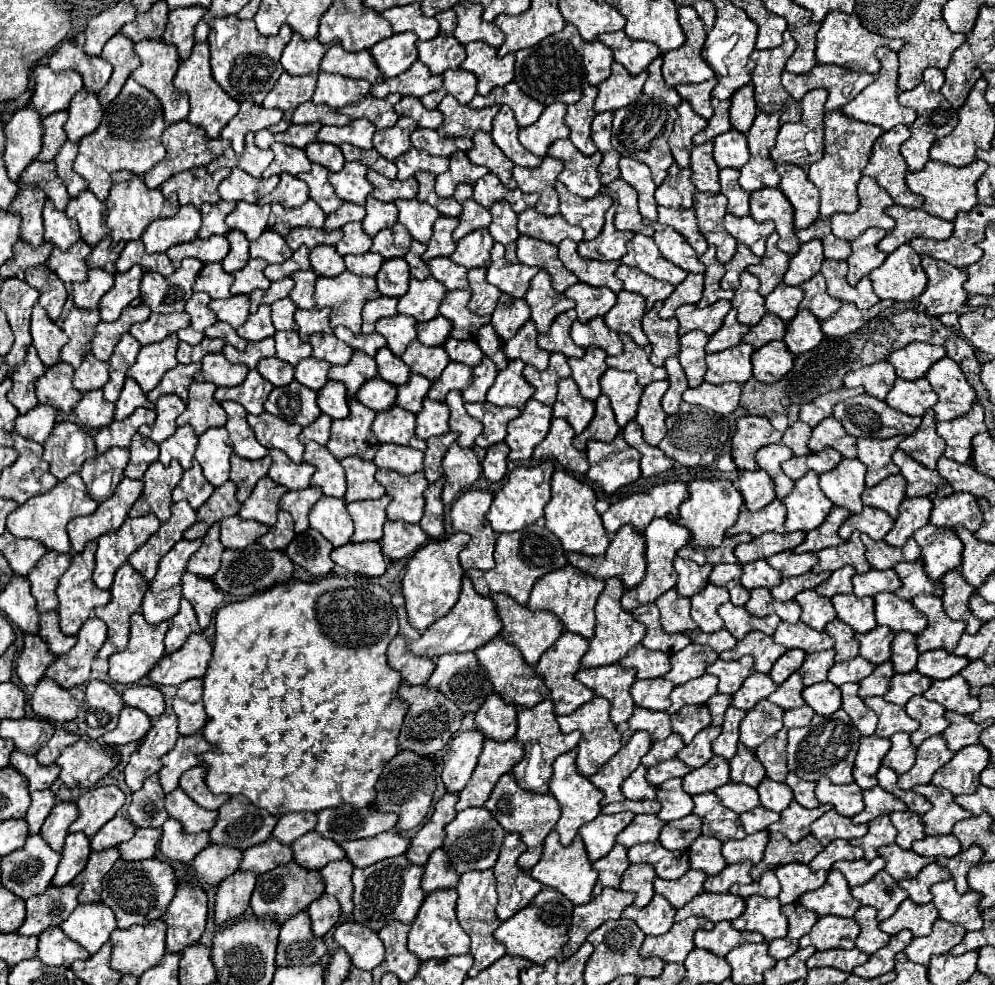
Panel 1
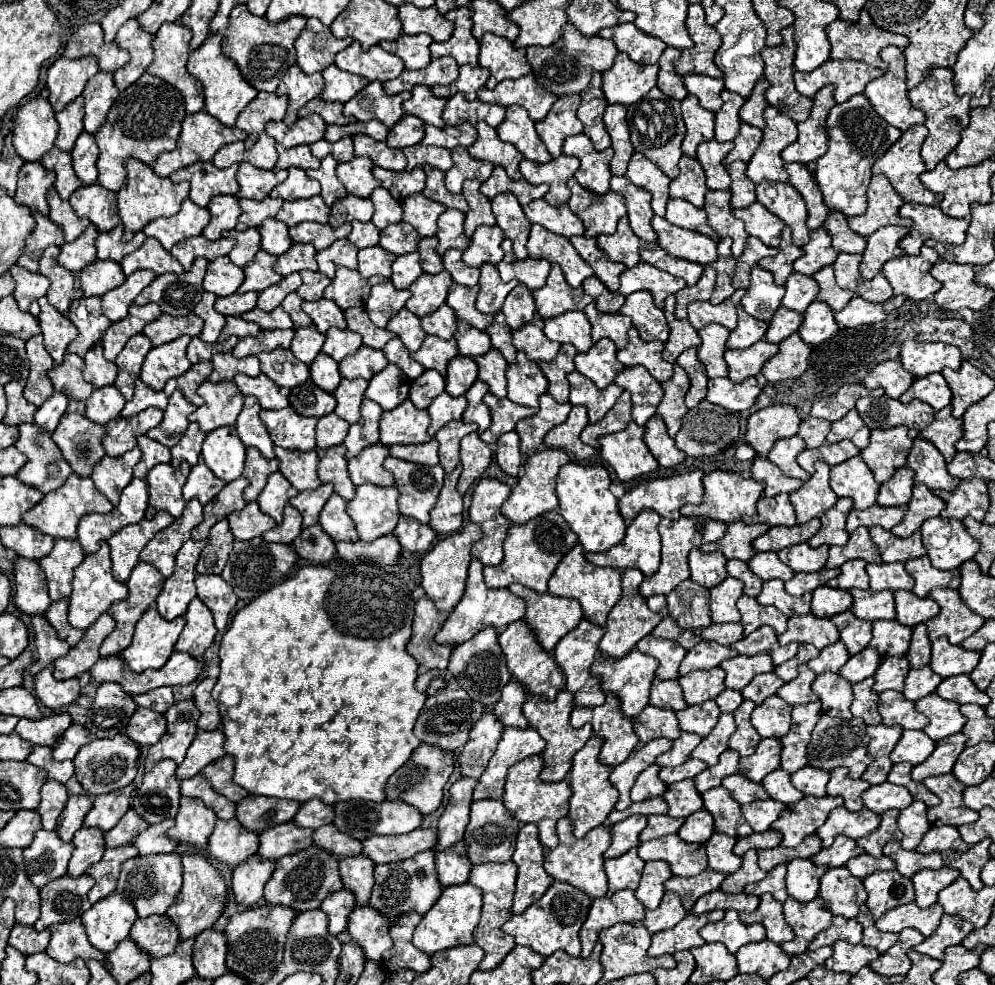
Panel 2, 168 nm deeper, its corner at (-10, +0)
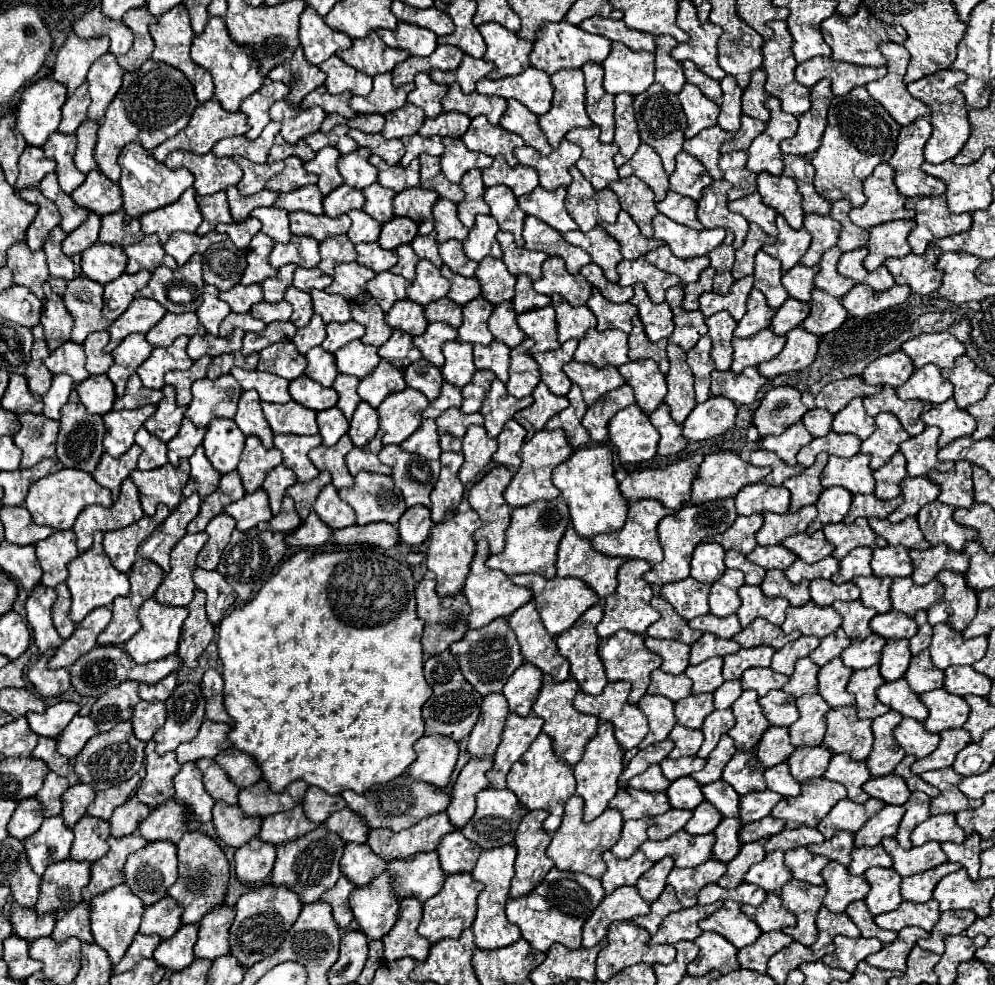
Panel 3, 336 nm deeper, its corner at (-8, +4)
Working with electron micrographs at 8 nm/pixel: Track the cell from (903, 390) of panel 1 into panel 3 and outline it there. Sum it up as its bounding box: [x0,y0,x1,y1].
[896,364,954,404]

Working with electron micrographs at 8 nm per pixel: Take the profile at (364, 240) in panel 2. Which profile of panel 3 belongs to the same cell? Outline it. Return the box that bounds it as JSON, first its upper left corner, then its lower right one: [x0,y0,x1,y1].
[348,210,380,244]

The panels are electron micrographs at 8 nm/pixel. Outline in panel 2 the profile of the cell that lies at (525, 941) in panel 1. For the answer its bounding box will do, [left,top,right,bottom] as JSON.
[502,882,592,958]

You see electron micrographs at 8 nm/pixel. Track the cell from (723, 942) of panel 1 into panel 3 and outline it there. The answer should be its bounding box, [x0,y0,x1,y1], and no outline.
[700,900,762,948]

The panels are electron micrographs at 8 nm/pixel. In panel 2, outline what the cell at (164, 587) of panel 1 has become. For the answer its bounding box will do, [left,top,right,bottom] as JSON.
[156,540,208,620]

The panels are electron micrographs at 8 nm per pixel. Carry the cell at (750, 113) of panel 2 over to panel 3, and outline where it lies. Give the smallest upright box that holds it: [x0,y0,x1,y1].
[742,68,770,122]

